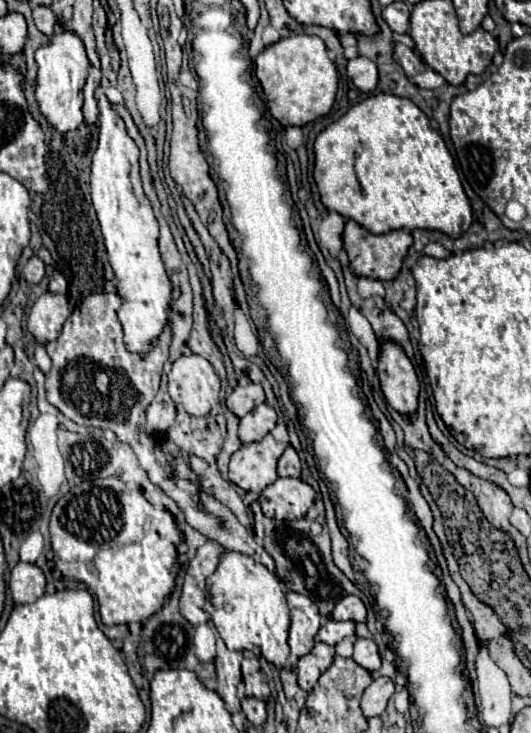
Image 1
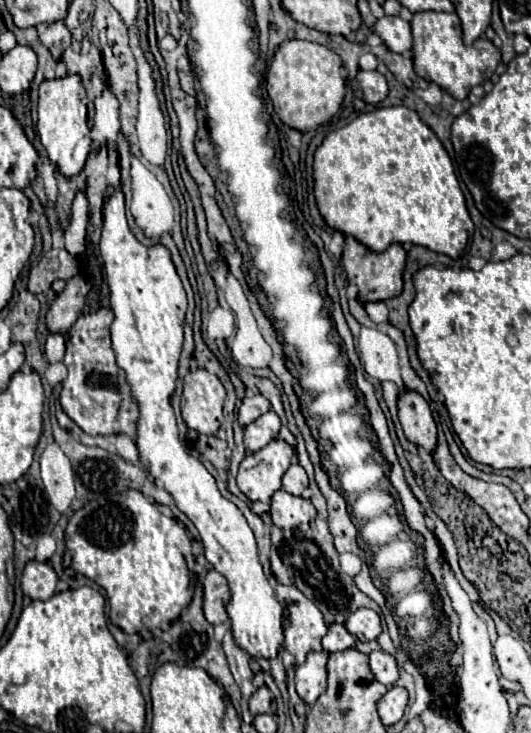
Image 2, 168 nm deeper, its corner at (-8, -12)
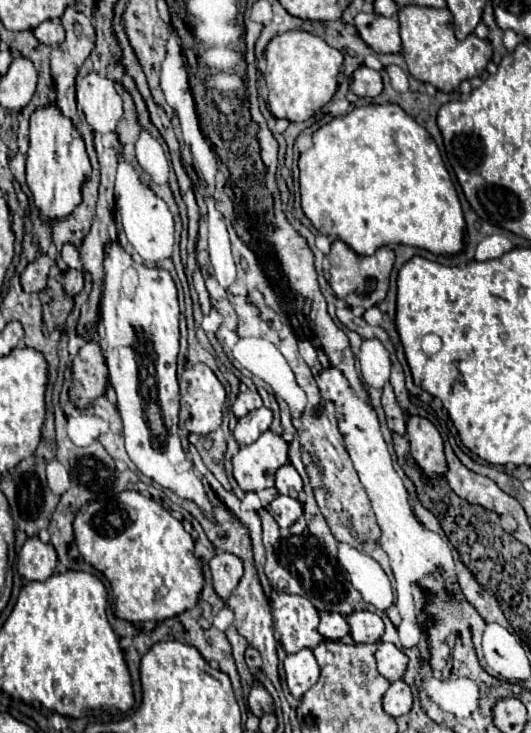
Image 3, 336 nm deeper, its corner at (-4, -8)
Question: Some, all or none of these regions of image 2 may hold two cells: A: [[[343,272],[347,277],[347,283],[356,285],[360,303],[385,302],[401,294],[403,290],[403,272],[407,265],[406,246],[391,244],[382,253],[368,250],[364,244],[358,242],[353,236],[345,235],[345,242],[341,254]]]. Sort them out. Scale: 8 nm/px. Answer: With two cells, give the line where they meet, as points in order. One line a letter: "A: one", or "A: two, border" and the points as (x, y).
A: one

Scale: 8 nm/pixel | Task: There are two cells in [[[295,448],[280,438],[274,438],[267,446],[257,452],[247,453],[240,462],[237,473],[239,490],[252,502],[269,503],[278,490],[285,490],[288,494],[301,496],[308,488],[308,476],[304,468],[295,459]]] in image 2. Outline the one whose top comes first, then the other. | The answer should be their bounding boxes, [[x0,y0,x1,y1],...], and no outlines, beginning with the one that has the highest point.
[[237,438,296,503],[281,460,309,497]]

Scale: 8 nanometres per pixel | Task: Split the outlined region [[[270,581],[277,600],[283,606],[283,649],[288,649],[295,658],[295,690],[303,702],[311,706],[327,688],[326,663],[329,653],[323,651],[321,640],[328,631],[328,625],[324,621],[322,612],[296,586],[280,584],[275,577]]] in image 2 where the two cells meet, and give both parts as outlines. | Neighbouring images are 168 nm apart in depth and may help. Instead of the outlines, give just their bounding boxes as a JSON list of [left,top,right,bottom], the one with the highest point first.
[[270,577,328,665],[295,651,329,703]]

